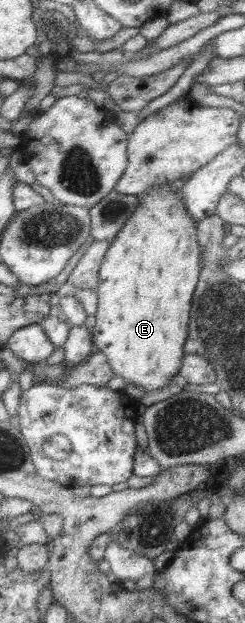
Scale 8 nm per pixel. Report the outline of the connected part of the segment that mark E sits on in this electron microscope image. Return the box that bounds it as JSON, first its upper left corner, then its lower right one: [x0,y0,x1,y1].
[89,183,201,392]

